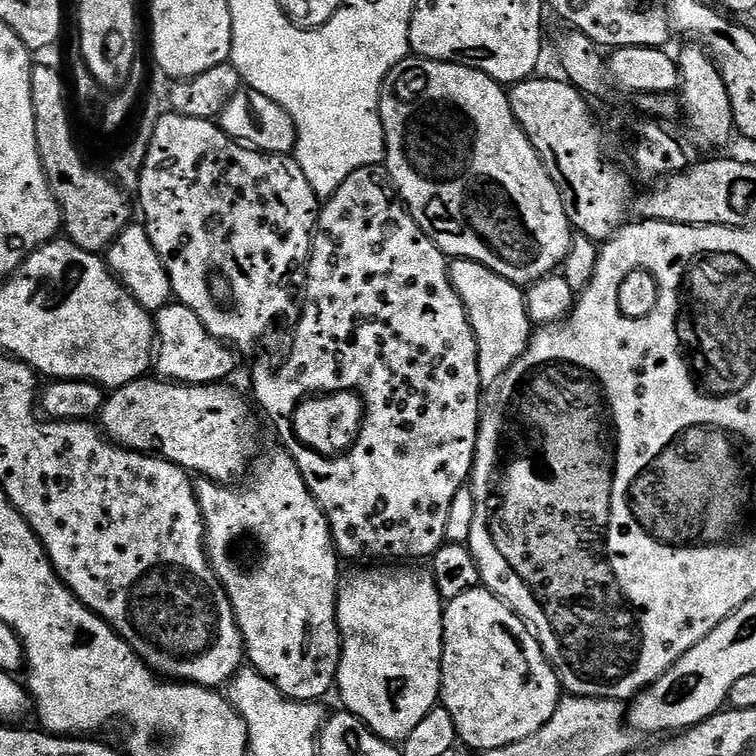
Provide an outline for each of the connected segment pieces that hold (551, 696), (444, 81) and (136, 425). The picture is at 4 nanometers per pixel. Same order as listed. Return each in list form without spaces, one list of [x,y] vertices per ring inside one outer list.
[[[483,586],[444,605],[439,703],[454,718],[461,745],[480,754],[514,746],[542,730],[562,699],[560,680],[532,629]]]
[[[405,58],[401,64],[393,66],[388,79],[384,82],[384,89],[380,92],[380,117],[384,123],[386,167],[392,183],[400,199],[404,201],[408,212],[416,220],[416,225],[443,250],[445,256],[473,260],[494,270],[512,284],[521,286],[541,280],[543,276],[551,276],[563,265],[572,245],[574,229],[568,223],[568,215],[564,209],[564,200],[560,196],[559,186],[553,182],[552,176],[548,173],[548,167],[541,162],[530,138],[526,138],[522,126],[514,118],[514,110],[510,110],[505,85],[491,80],[486,74],[465,64],[451,64],[441,60],[423,58]]]
[[[141,378],[115,389],[105,399],[98,417],[103,431],[120,447],[134,452],[147,452],[164,457],[179,468],[197,474],[215,483],[236,486],[253,467],[252,459],[260,448],[260,428],[256,425],[257,413],[235,392],[223,384],[178,384],[163,378]]]

